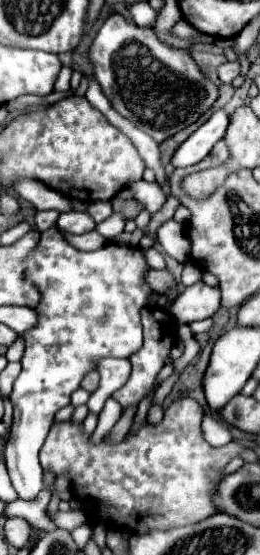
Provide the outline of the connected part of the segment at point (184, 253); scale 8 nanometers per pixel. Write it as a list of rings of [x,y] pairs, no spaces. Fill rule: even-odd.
[[[176,220],[164,222],[158,228],[158,242],[164,248],[164,254],[172,256],[178,262],[186,262],[190,254],[190,238],[186,238],[186,226]]]

